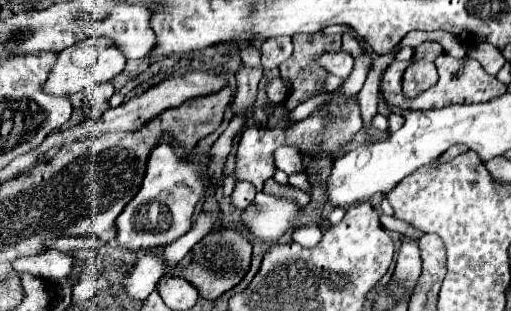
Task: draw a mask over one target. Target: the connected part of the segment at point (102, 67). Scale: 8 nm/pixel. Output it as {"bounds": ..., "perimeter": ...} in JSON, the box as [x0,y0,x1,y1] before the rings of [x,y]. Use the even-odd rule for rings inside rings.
{"bounds":[43,38,125,96],"perimeter":[[[87,38],[83,42],[77,42],[71,48],[65,48],[59,52],[55,66],[51,68],[51,74],[45,82],[43,92],[55,94],[55,96],[73,96],[81,90],[95,88],[101,82],[113,80],[121,70],[125,68],[125,56],[119,48],[113,46],[109,38]]]}

